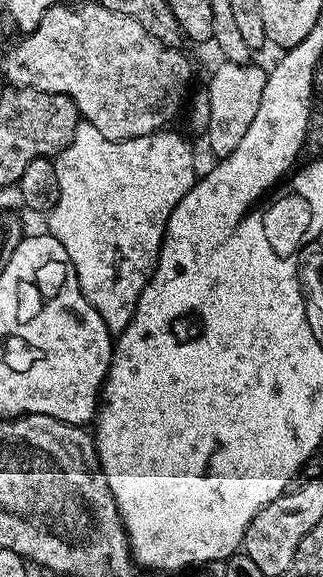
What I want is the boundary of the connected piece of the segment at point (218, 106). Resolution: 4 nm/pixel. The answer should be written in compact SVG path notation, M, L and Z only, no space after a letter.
M222 61L220 65L207 83L211 104L207 133L209 146L217 153L218 159L235 152L235 148L239 148L239 140L247 136L247 128L251 128L251 120L255 120L255 112L259 112L259 100L263 100L263 88L267 77L266 71L264 69L261 71L256 64L244 66Z

